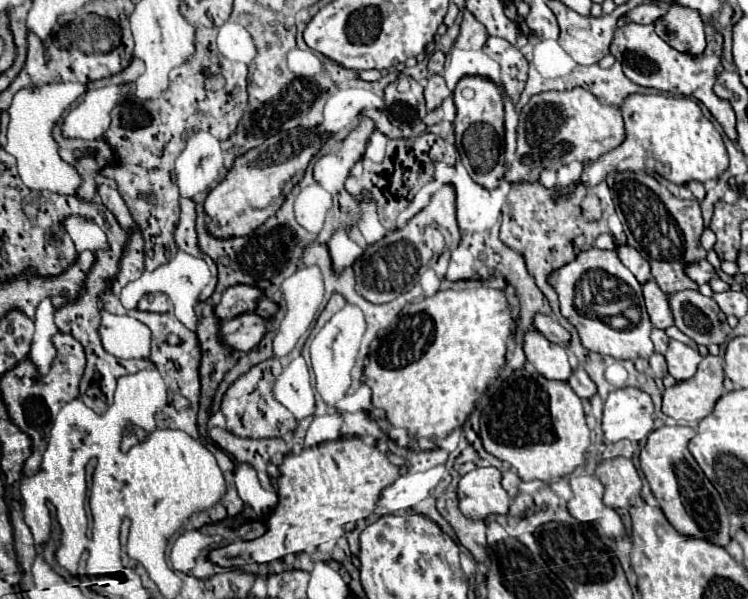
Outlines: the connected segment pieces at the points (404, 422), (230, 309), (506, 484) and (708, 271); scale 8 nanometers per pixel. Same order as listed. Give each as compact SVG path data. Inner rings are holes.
M486 286L472 290L440 290L430 298L412 302L398 314L398 320L386 328L386 336L370 346L368 364L364 366L364 384L372 390L372 406L384 410L394 428L406 428L410 438L446 438L464 424L478 396L502 368L510 324L512 318L506 296Z
M232 286L222 292L222 298L216 304L214 314L220 322L224 322L224 320L236 318L238 314L254 312L260 296L262 296L262 290L254 286Z
M508 470L508 472L504 472L502 474L502 488L506 490L506 492L510 492L510 494L514 494L516 490L518 490L518 484L520 484L522 480L518 478L518 474L514 474L512 470Z
M698 260L698 262L692 262L692 264L686 264L684 268L686 276L690 280L694 280L696 284L706 284L710 278L716 276L714 268L708 264L708 260Z

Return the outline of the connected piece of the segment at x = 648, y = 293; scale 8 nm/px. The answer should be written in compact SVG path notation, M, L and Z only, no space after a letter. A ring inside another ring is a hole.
M648 280L642 284L642 292L644 292L644 302L646 302L646 310L648 316L654 324L654 328L668 328L674 324L674 318L670 314L670 306L666 302L666 294L658 288L658 284L654 280Z

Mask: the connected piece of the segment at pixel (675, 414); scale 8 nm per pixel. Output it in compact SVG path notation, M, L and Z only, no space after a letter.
M708 354L698 364L698 370L692 378L688 380L680 380L670 388L664 388L662 392L662 412L674 420L682 420L686 424L698 424L706 414L710 414L710 410L714 408L714 402L724 394L724 366L722 366L722 358Z

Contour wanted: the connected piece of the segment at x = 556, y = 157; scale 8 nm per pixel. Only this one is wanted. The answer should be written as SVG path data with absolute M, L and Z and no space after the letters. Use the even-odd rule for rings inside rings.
M584 88L564 92L542 92L530 98L520 112L518 150L504 178L510 184L538 182L540 172L550 166L564 166L572 160L594 162L598 156L618 148L626 140L624 118L618 108L600 102Z

